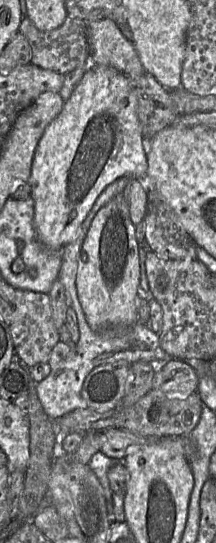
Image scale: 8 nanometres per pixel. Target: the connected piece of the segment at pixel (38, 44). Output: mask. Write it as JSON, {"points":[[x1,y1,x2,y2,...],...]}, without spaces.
{"points":[[67,16,64,23,52,31,38,30,28,17,23,17,19,32,31,47,31,64,59,74,67,74,82,66,90,57,88,23,80,18]]}

